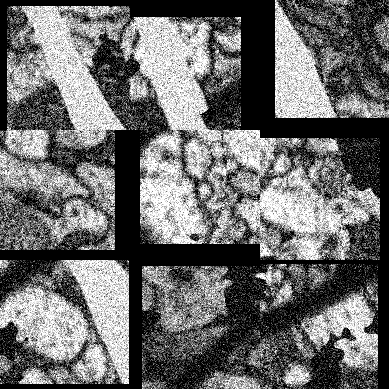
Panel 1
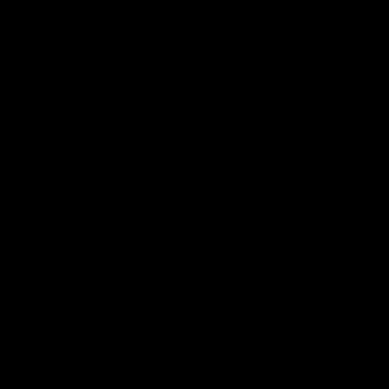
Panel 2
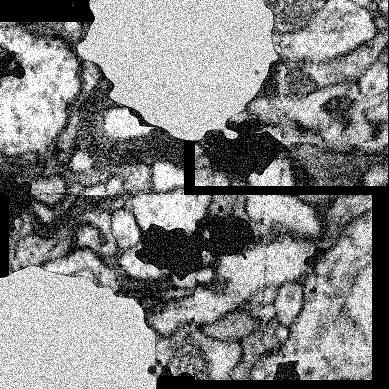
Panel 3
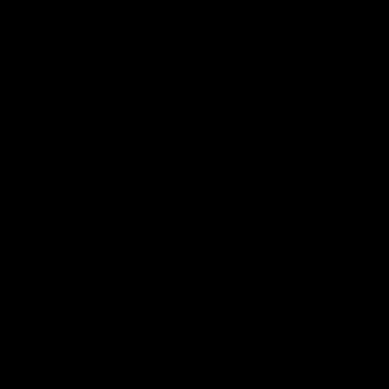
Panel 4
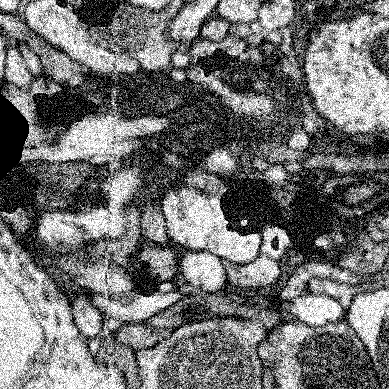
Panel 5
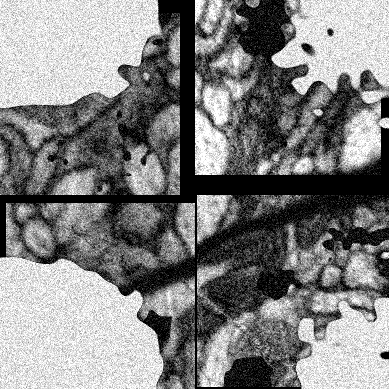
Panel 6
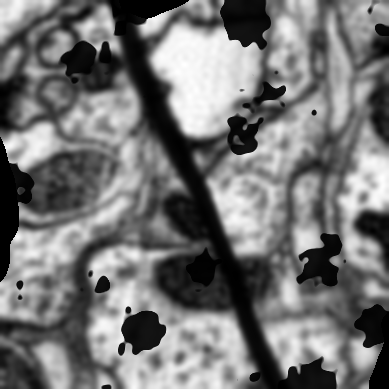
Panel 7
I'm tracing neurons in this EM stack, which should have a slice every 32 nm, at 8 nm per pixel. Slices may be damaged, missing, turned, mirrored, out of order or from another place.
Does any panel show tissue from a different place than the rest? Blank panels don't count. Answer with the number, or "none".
7

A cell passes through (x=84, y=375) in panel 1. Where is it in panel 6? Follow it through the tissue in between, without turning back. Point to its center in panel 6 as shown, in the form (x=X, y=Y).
(x=217, y=103)

